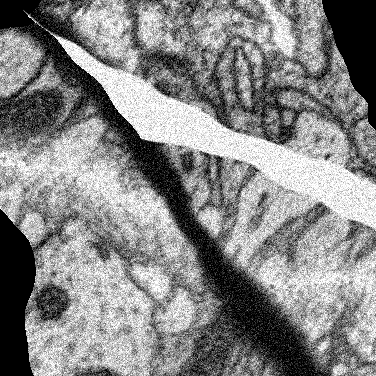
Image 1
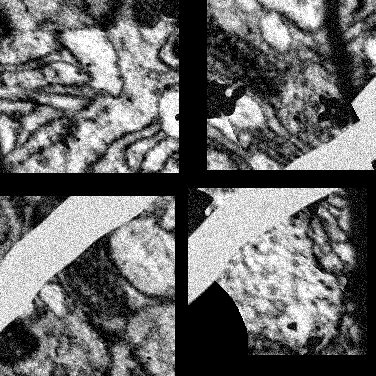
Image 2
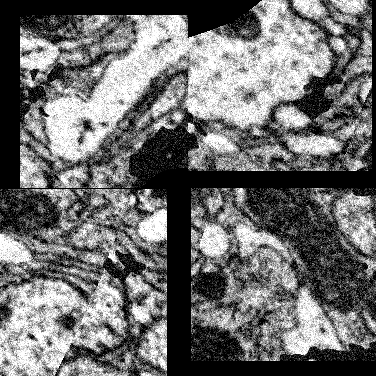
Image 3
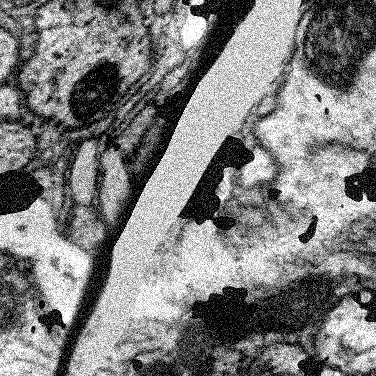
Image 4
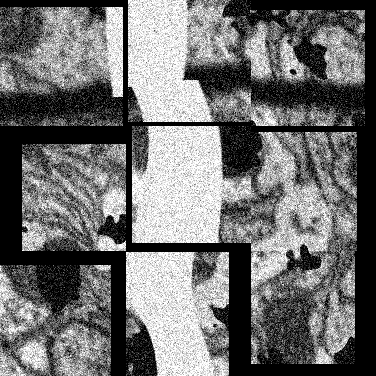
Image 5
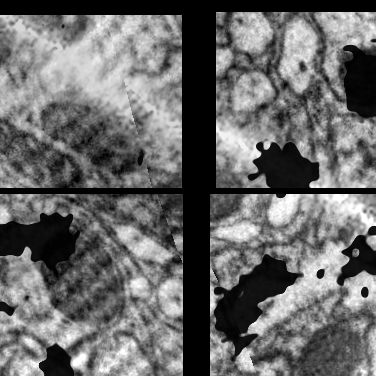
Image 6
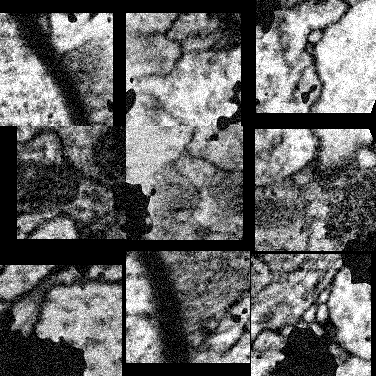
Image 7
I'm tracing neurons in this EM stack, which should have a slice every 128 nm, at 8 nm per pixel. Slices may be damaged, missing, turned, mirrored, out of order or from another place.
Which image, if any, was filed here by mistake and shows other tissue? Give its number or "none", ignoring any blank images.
7

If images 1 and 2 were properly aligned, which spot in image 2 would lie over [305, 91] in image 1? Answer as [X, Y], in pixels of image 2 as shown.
[25, 155]

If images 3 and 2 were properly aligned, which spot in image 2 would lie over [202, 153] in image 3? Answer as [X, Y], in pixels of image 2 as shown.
[256, 29]

